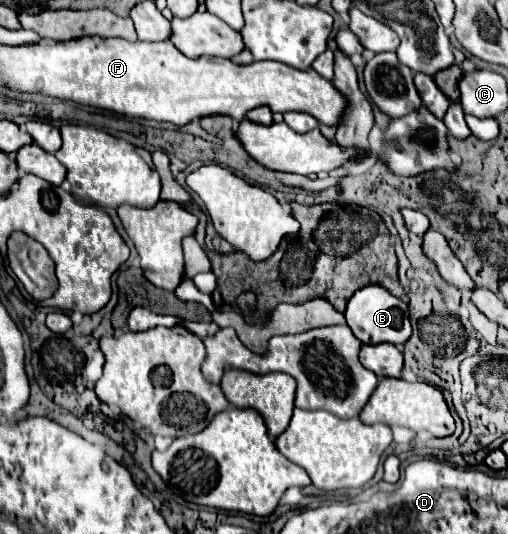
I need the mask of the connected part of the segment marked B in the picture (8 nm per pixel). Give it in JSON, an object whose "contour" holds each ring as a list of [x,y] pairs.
{"contour":[[[368,285],[368,287],[358,289],[350,297],[344,315],[346,315],[348,327],[364,345],[378,345],[378,343],[400,345],[400,343],[406,343],[412,333],[412,327],[408,321],[408,305],[400,301],[398,297],[390,295],[380,285]]]}

